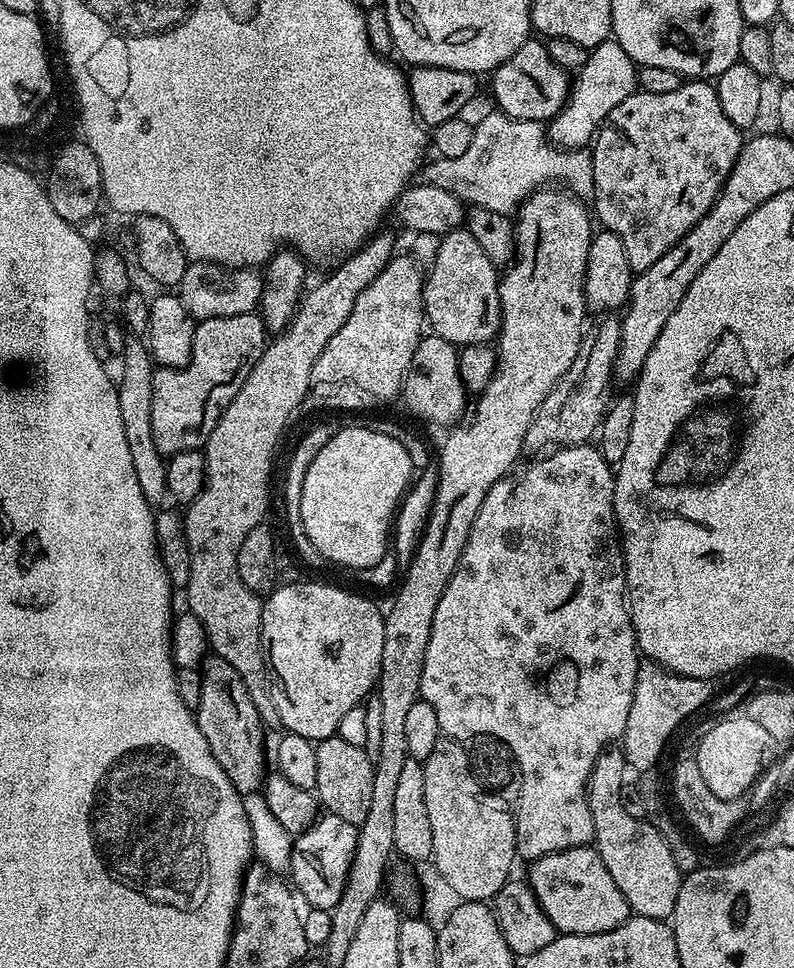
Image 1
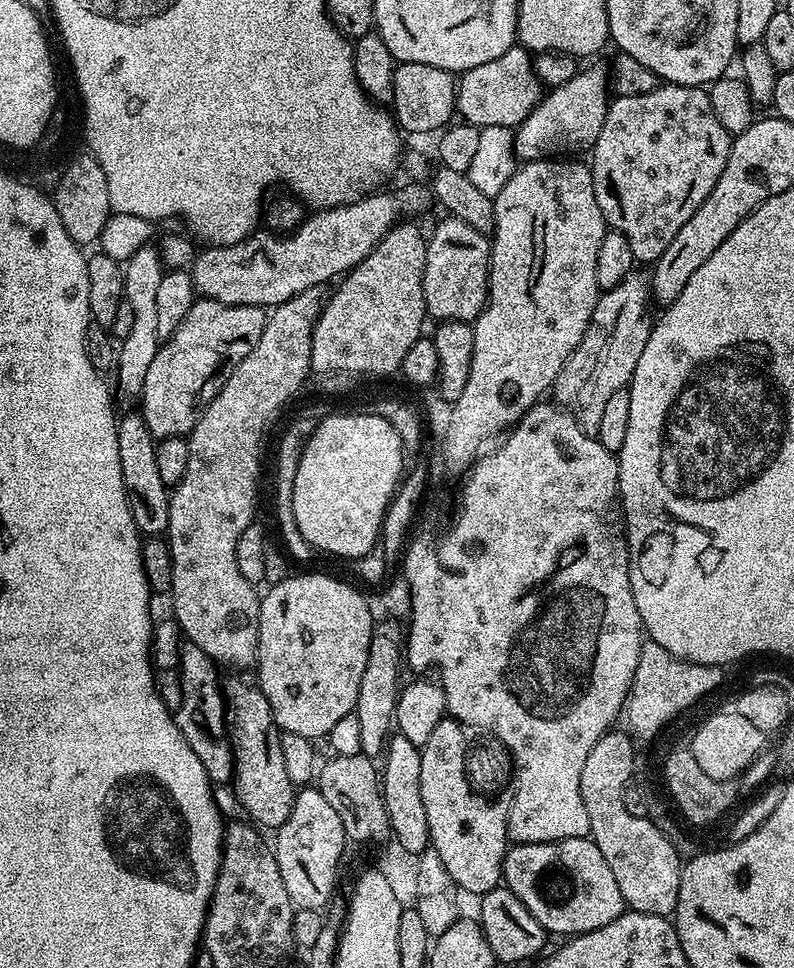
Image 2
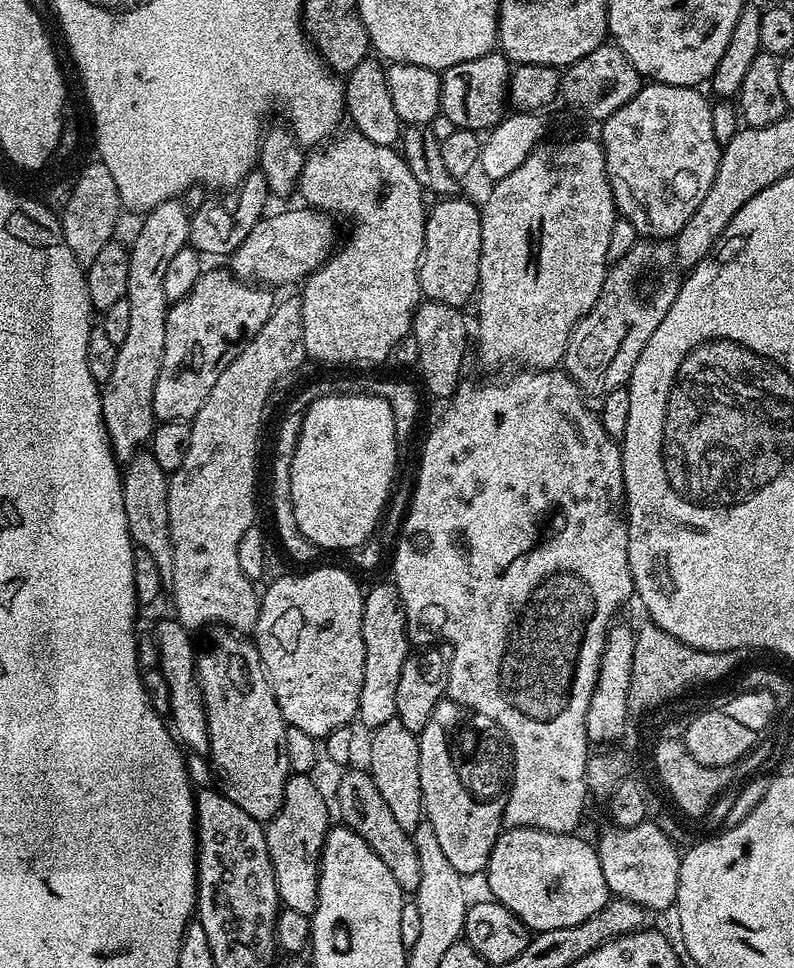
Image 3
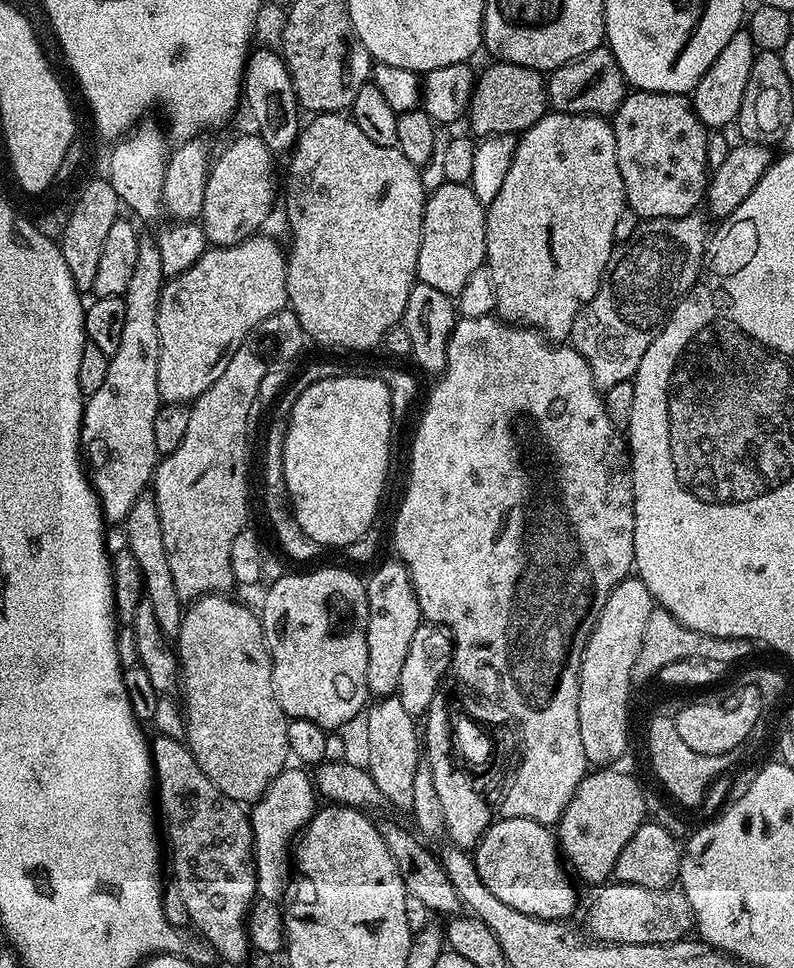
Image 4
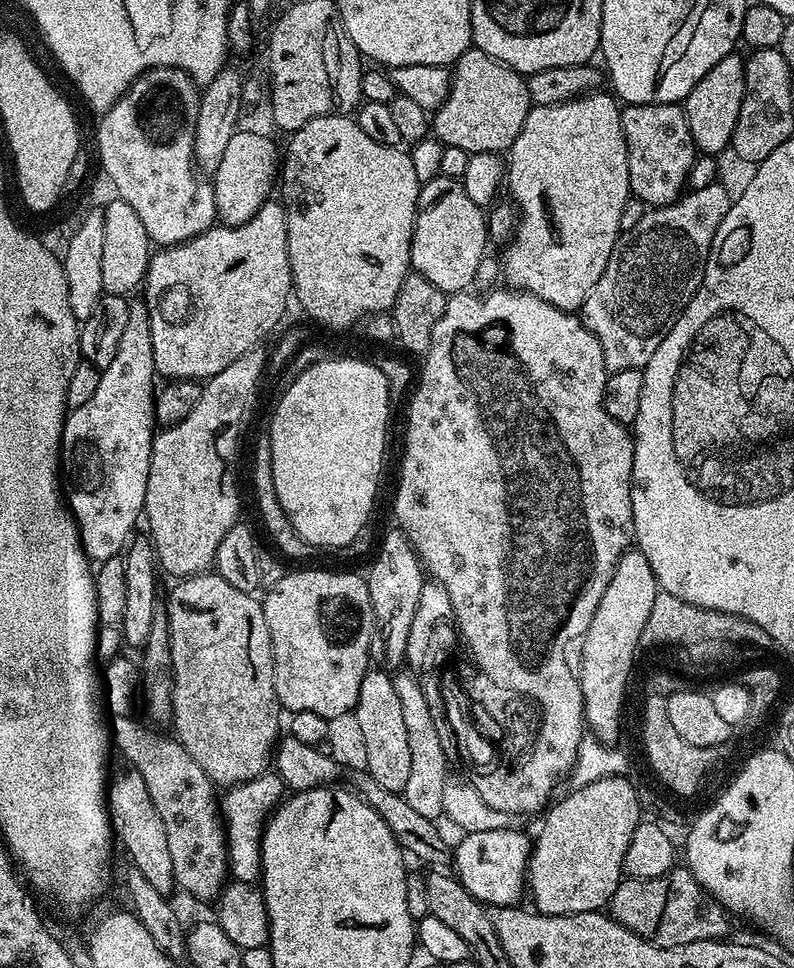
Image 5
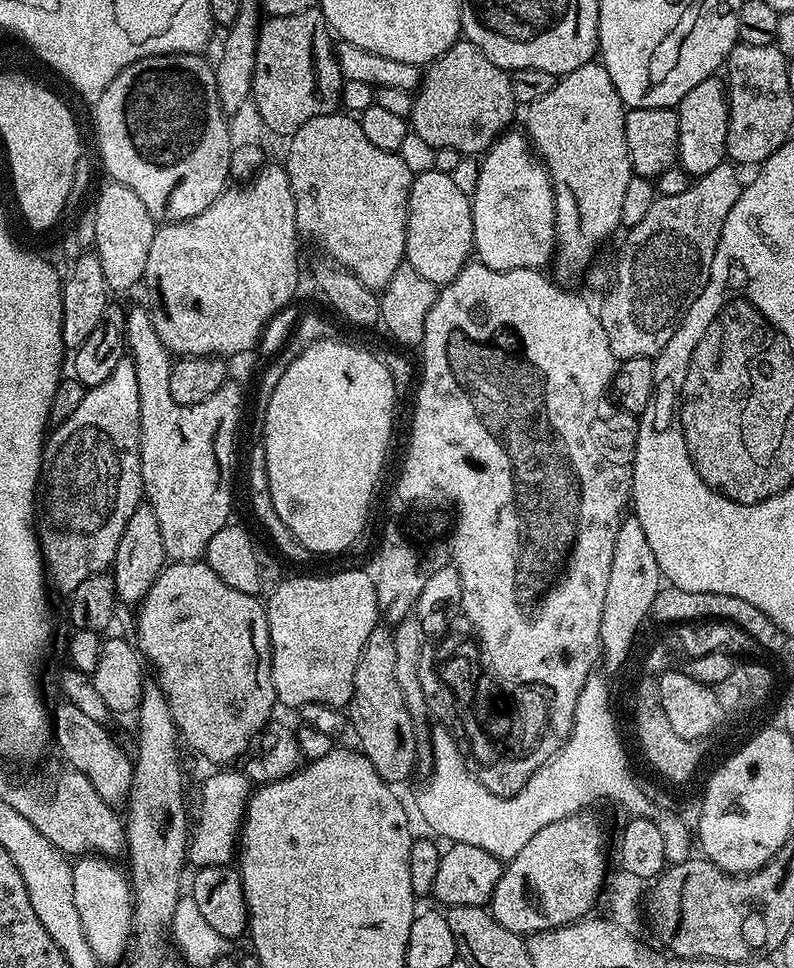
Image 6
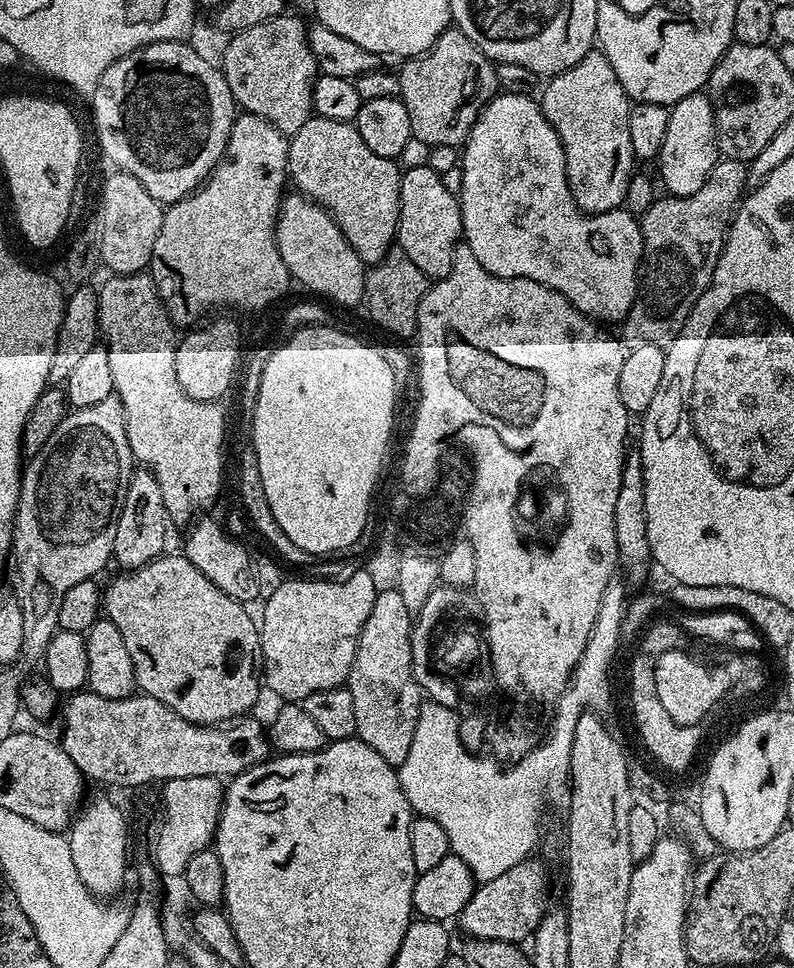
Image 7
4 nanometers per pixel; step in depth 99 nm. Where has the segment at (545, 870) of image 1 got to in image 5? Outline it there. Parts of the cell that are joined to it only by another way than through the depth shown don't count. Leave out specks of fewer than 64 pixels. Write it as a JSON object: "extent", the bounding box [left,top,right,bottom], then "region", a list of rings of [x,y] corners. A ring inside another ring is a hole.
{"extent":[454,826,530,906],"region":[[[515,826],[498,830],[482,830],[461,835],[460,845],[454,848],[455,875],[460,885],[485,906],[516,906],[526,896],[526,877],[528,874],[528,857],[530,855],[530,836],[519,832]]]}

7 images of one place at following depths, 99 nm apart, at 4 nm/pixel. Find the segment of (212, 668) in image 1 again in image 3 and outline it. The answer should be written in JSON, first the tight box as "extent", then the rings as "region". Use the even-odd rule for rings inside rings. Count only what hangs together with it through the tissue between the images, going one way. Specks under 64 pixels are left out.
{"extent":[156,618,208,753],"region":[[[169,618],[156,624],[156,656],[162,678],[166,678],[166,686],[170,690],[170,724],[178,737],[179,743],[189,753],[207,753],[208,723],[204,709],[204,695],[196,677],[196,658],[198,644],[192,641],[193,633],[183,628],[179,620]],[[176,727],[176,728],[175,728]],[[180,735],[180,736],[179,736]],[[188,748],[189,749],[188,749]]]}

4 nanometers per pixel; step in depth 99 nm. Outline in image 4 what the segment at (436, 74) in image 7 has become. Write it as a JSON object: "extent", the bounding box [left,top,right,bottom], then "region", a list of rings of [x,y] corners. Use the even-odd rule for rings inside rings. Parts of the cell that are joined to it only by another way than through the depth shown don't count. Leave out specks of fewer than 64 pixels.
{"extent":[466,62,549,138],"region":[[[492,62],[492,65],[476,77],[476,86],[472,90],[472,101],[468,103],[466,121],[476,138],[486,136],[510,136],[523,134],[534,122],[543,118],[549,111],[545,77],[535,68]]]}

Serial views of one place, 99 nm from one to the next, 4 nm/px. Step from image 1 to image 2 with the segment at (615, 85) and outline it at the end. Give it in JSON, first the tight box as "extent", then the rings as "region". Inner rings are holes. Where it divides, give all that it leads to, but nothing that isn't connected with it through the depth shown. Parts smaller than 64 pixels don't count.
{"extent":[514,64,610,162],"region":[[[596,64],[593,68],[578,70],[570,82],[551,89],[536,105],[535,110],[521,122],[514,132],[516,159],[520,162],[560,158],[565,154],[587,153],[596,145],[598,130],[606,122],[610,103],[610,72]]]}

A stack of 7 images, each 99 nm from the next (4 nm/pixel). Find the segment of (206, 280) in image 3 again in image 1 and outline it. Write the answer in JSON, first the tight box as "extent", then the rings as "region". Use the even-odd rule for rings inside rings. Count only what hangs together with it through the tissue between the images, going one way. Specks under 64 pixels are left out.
{"extent":[150,312,266,458],"region":[[[256,312],[234,314],[222,318],[210,318],[197,323],[194,330],[194,346],[185,368],[161,368],[154,371],[154,407],[150,423],[154,429],[154,446],[158,446],[161,456],[167,458],[186,450],[203,449],[210,438],[218,418],[230,406],[234,394],[246,382],[250,370],[258,362],[266,347],[264,317]]]}

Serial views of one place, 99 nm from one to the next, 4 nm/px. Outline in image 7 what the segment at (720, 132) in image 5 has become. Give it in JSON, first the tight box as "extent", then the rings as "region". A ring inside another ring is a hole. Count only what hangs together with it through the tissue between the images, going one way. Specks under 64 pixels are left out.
{"extent":[658,91,721,196],"region":[[[703,91],[690,94],[671,105],[666,122],[666,138],[658,157],[663,191],[669,196],[689,196],[708,181],[717,160],[721,159],[716,141],[716,115]]]}

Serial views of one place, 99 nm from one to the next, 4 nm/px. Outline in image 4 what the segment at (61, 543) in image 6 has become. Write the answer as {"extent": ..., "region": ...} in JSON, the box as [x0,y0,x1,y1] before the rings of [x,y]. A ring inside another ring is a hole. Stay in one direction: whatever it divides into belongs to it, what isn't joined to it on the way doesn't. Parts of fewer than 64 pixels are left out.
{"extent":[80,239,165,522],"region":[[[141,239],[138,259],[134,261],[134,278],[130,278],[130,286],[126,286],[123,295],[126,302],[126,322],[122,325],[122,342],[108,361],[102,387],[93,396],[87,397],[84,405],[84,417],[80,427],[80,451],[83,463],[90,473],[92,487],[96,489],[96,496],[100,500],[100,509],[108,522],[122,522],[126,514],[130,514],[130,506],[134,506],[137,498],[151,485],[158,463],[158,453],[154,446],[154,418],[162,403],[158,394],[158,302],[165,283],[162,254],[158,254],[155,239]]]}

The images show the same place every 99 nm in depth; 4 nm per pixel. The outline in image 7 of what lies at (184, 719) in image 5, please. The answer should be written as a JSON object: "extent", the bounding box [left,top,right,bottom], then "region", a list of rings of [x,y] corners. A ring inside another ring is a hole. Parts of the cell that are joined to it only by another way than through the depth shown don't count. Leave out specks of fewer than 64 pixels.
{"extent":[102,554,262,726],"region":[[[162,554],[157,560],[152,560],[146,566],[129,571],[124,576],[116,576],[109,582],[108,588],[102,592],[102,612],[110,621],[114,622],[114,626],[118,626],[118,630],[122,634],[122,638],[126,638],[126,651],[130,654],[130,662],[134,662],[134,674],[136,675],[137,689],[143,695],[158,698],[158,702],[162,702],[170,710],[174,710],[182,718],[186,718],[186,722],[191,724],[207,724],[209,726],[220,726],[225,722],[235,721],[237,718],[243,717],[247,708],[252,708],[256,704],[256,699],[260,696],[260,688],[262,692],[262,680],[258,675],[258,653],[260,650],[260,630],[257,621],[252,620],[252,616],[247,612],[245,605],[239,600],[230,598],[230,594],[222,594],[222,590],[218,590],[218,586],[214,586],[214,582],[210,582],[210,578],[206,578],[206,574],[202,574],[202,570],[198,570],[198,566],[194,566],[194,562],[187,560],[183,554],[176,556],[168,556]]]}

